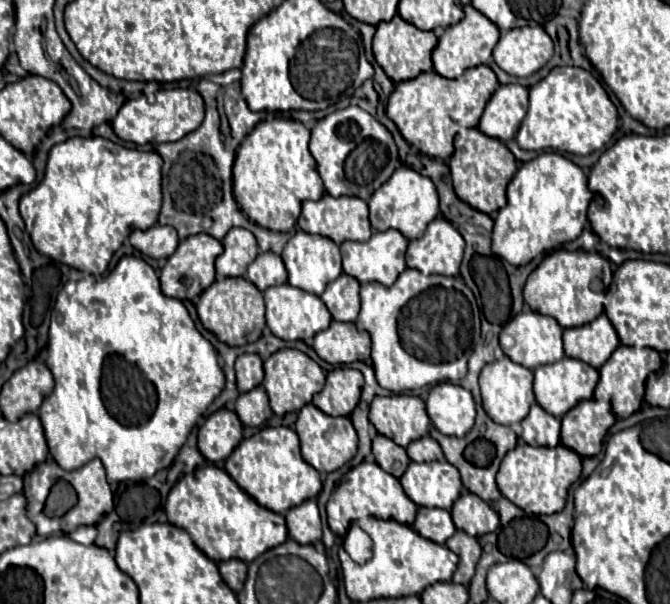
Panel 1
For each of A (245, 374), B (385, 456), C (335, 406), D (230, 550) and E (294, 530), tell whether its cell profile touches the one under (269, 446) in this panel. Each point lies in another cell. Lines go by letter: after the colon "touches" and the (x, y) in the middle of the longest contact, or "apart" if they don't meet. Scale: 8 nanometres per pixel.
A: apart
B: apart
C: apart
D: touches (251, 495)
E: touches (298, 503)

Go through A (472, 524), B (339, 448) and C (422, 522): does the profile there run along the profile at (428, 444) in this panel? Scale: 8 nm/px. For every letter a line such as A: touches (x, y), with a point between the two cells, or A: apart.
A: apart
B: apart
C: apart

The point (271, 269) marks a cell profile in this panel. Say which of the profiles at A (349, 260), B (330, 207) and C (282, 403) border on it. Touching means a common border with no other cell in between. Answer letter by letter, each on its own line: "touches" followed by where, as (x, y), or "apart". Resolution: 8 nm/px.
A: apart
B: apart
C: apart

